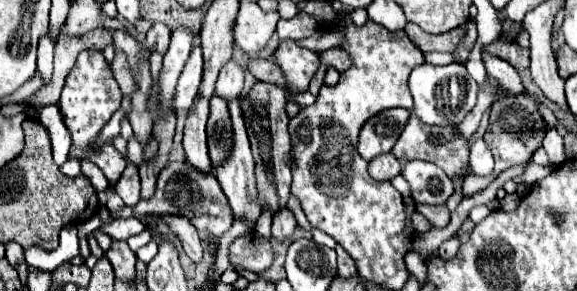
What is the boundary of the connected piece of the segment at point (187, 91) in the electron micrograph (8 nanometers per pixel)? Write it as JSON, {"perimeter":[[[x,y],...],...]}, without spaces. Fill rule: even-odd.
{"perimeter":[[[196,45],[176,85],[176,99],[174,99],[176,109],[190,109],[196,97],[200,79],[202,79],[202,49]]]}

